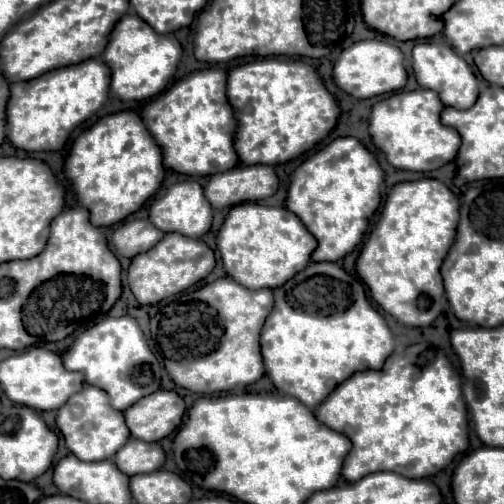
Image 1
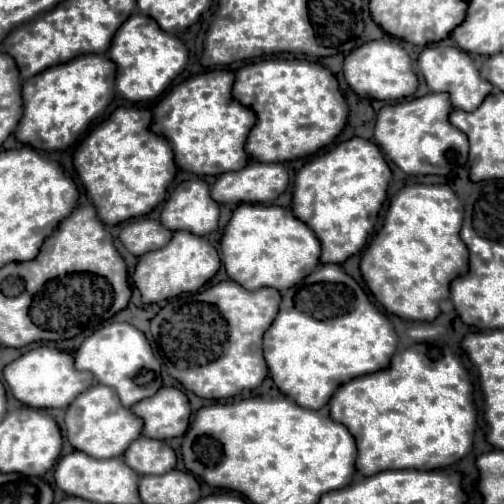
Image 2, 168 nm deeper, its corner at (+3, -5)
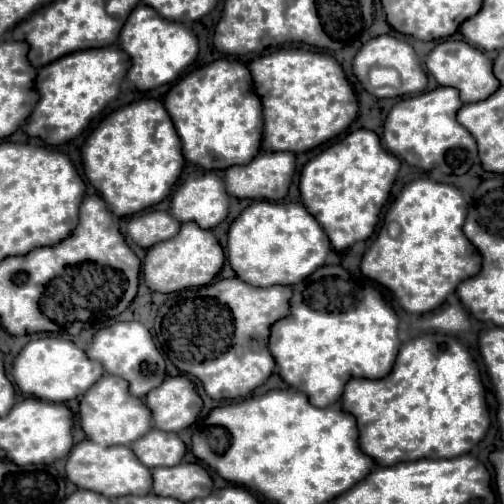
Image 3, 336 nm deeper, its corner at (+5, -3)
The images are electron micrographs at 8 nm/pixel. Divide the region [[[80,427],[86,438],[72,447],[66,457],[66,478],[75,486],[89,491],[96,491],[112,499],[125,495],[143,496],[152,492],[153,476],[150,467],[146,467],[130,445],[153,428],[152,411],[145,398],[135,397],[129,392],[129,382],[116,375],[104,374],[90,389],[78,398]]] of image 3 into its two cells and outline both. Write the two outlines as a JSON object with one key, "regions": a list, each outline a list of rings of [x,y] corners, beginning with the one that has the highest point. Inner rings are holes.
{"regions":[[[[104,374],[90,389],[78,398],[80,427],[86,438],[101,445],[130,446],[153,428],[152,411],[145,398],[135,397],[129,392],[129,382],[116,375]]],[[[85,438],[75,444],[68,453],[65,470],[66,478],[78,488],[96,491],[112,499],[125,495],[143,496],[152,492],[152,470],[134,455],[130,446],[101,447],[91,439]]]]}

